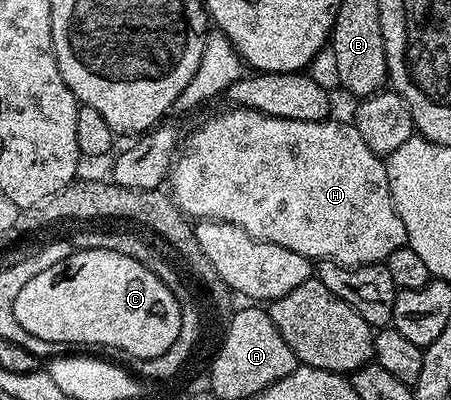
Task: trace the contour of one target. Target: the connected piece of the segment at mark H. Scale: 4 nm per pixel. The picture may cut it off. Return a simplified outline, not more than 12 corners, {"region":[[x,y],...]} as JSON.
{"region":[[240,105],[167,187],[311,261],[406,246],[386,160],[352,122]]}

